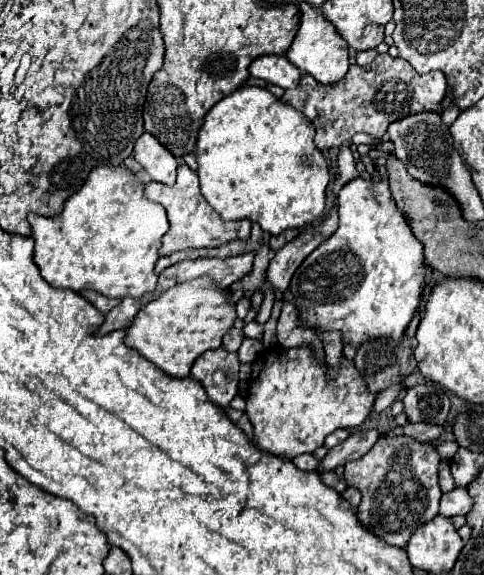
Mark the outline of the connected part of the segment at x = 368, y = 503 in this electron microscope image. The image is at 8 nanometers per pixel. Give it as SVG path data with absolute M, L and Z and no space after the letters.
M380 438L366 456L346 462L344 480L362 494L358 506L358 522L374 536L390 546L404 548L418 530L438 514L440 486L438 486L440 456L432 444L422 444L414 438Z

